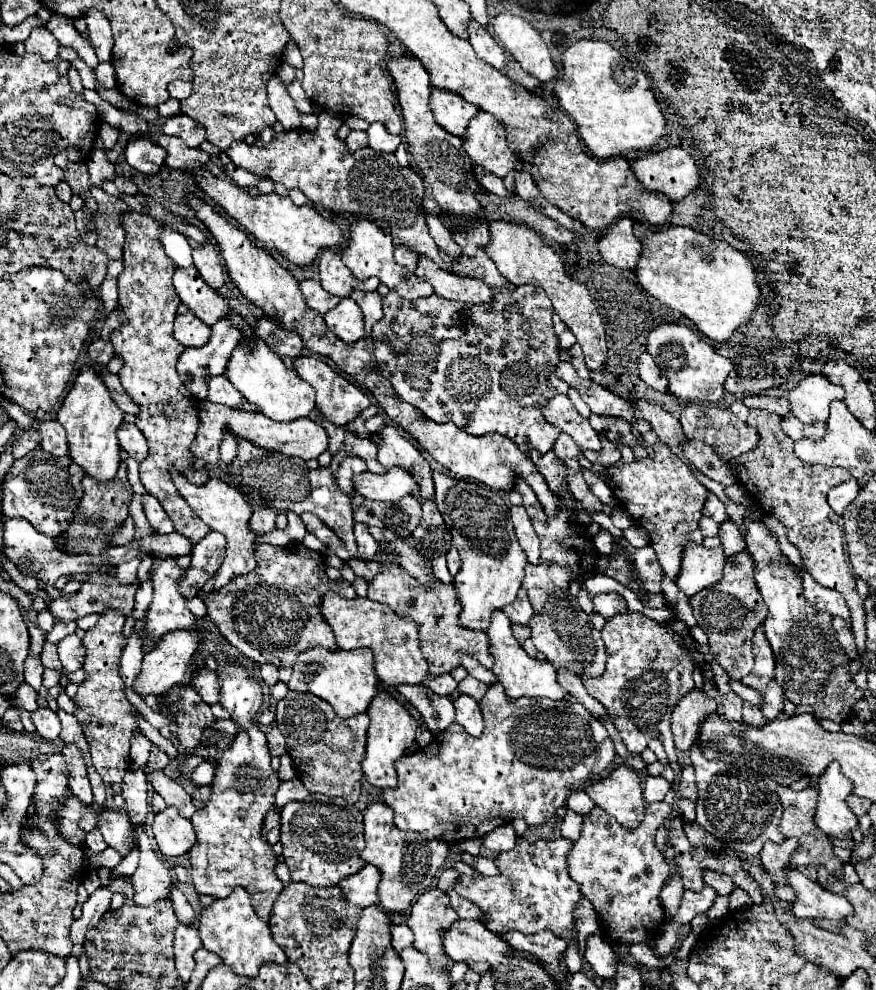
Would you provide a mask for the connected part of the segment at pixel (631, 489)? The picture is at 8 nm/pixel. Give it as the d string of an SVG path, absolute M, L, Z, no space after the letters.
M653 430L642 437L648 445L653 446L656 455L646 457L644 461L632 461L628 465L608 467L604 479L618 497L620 505L624 503L624 509L632 515L632 519L648 531L664 575L676 581L682 563L680 551L684 549L686 541L704 541L698 529L698 521L702 517L702 505L706 503L708 489L696 479L688 463L684 463L678 455L674 455L666 445L660 443Z

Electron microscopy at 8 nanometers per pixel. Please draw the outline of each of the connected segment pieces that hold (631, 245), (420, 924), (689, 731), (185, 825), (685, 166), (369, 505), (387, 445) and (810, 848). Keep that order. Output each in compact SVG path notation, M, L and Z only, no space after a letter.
M622 217L600 237L598 251L608 265L614 265L618 269L636 271L642 245L634 237L632 227L634 227L634 221L630 217Z
M428 889L410 909L406 923L414 933L414 949L424 953L436 969L448 969L454 965L442 949L442 933L456 919L458 913L450 907L448 895L440 889Z
M692 689L682 701L678 701L672 713L672 733L678 749L690 749L694 745L698 739L698 725L712 711L716 711L716 701L700 689Z
M166 807L154 817L152 831L160 853L166 857L184 855L196 843L196 833L192 823L184 819L174 807Z
M670 147L634 161L634 174L648 191L660 191L670 201L682 201L700 183L694 159L678 147Z
M352 495L354 523L386 527L398 537L410 537L418 527L422 509L420 501L414 497L404 497L396 503L388 501L366 501L364 497Z
M384 425L378 431L380 443L378 443L378 461L384 467L404 467L406 471L410 471L420 489L422 489L422 497L428 499L434 495L434 481L432 481L432 469L428 465L428 461L422 457L422 453L418 451L418 447L406 439L396 427L392 425Z
M780 785L778 787L778 795L780 795L780 803L784 807L784 815L780 821L780 831L784 837L796 837L800 841L800 847L796 849L796 853L792 853L790 863L792 865L816 865L816 867L826 867L832 875L842 877L842 863L838 857L834 857L832 853L832 841L830 837L826 837L816 825L814 825L814 809L816 809L816 801L818 801L818 791L808 787L802 791L794 791L790 787Z

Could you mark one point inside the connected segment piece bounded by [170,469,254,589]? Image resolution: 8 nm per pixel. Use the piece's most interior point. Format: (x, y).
(223, 509)

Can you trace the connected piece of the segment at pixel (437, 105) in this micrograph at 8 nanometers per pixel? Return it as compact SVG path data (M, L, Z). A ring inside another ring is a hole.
M434 89L430 95L430 107L434 119L452 135L462 137L466 133L468 121L478 115L478 107L470 105L464 97L450 93L448 89Z

